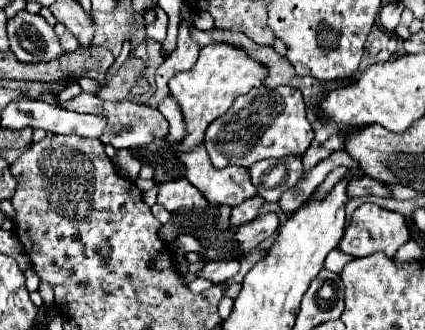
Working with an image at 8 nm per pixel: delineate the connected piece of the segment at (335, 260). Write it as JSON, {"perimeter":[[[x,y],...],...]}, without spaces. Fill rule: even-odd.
{"perimeter":[[[333,249],[333,251],[327,255],[327,259],[325,259],[325,267],[329,267],[329,271],[333,271],[333,273],[341,273],[343,267],[345,267],[351,259],[353,259],[353,257],[347,255],[347,253],[343,253],[341,249]]]}

